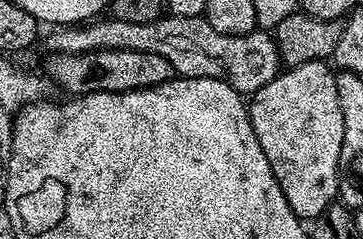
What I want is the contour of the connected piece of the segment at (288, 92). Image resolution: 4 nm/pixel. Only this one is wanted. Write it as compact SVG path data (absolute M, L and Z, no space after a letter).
M309 61L305 65L280 70L275 79L249 99L253 133L257 133L257 141L273 169L273 177L277 177L277 185L281 185L281 193L285 193L285 201L289 201L289 209L293 209L301 221L315 220L324 209L336 202L339 195L343 118L337 101L335 77L336 72L326 62Z

